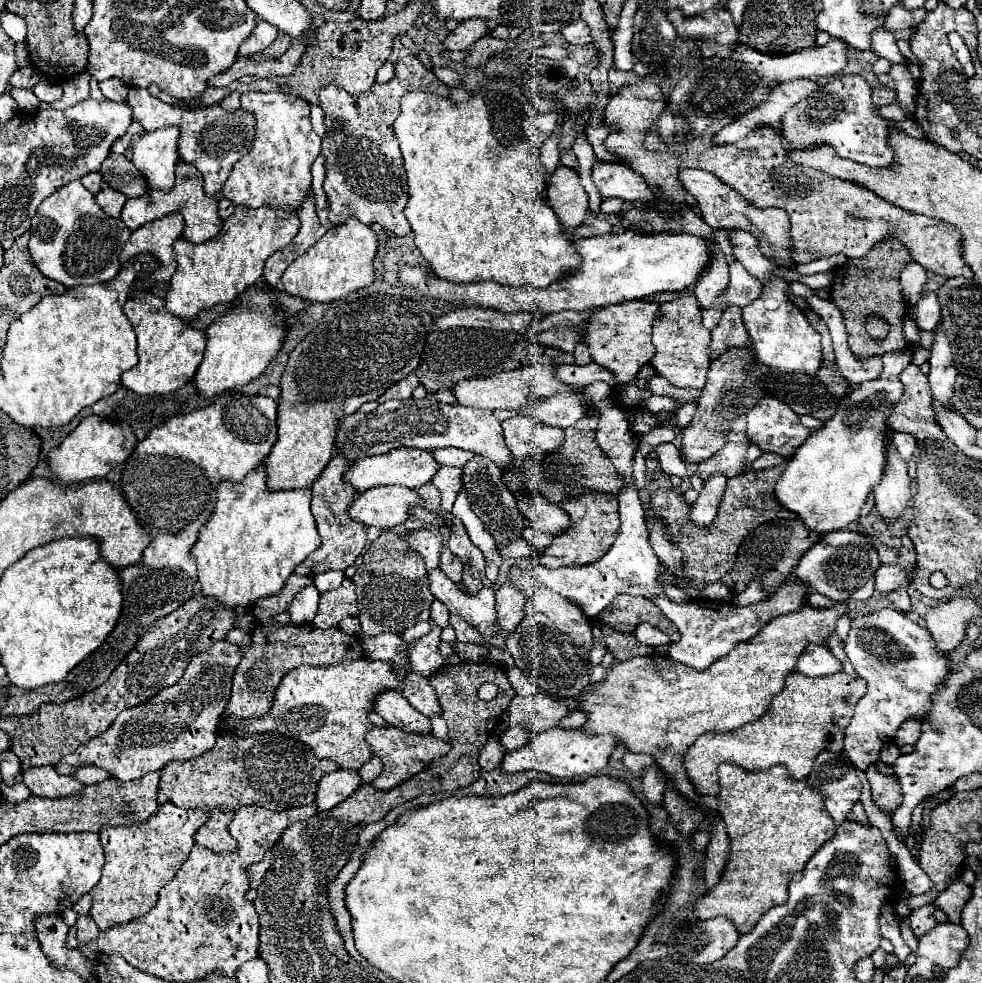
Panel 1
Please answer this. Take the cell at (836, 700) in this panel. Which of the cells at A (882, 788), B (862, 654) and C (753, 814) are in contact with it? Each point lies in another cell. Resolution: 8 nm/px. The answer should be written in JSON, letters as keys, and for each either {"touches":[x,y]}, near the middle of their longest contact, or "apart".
{"A":"apart","B":{"touches":[853,710]},"C":{"touches":[764,770]}}

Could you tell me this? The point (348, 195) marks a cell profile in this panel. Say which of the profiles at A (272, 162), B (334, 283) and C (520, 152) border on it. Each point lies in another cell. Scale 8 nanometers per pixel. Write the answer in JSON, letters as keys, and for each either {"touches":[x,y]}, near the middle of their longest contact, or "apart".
{"A":{"touches":[320,146]},"B":{"touches":[357,220]},"C":{"touches":[400,150]}}

